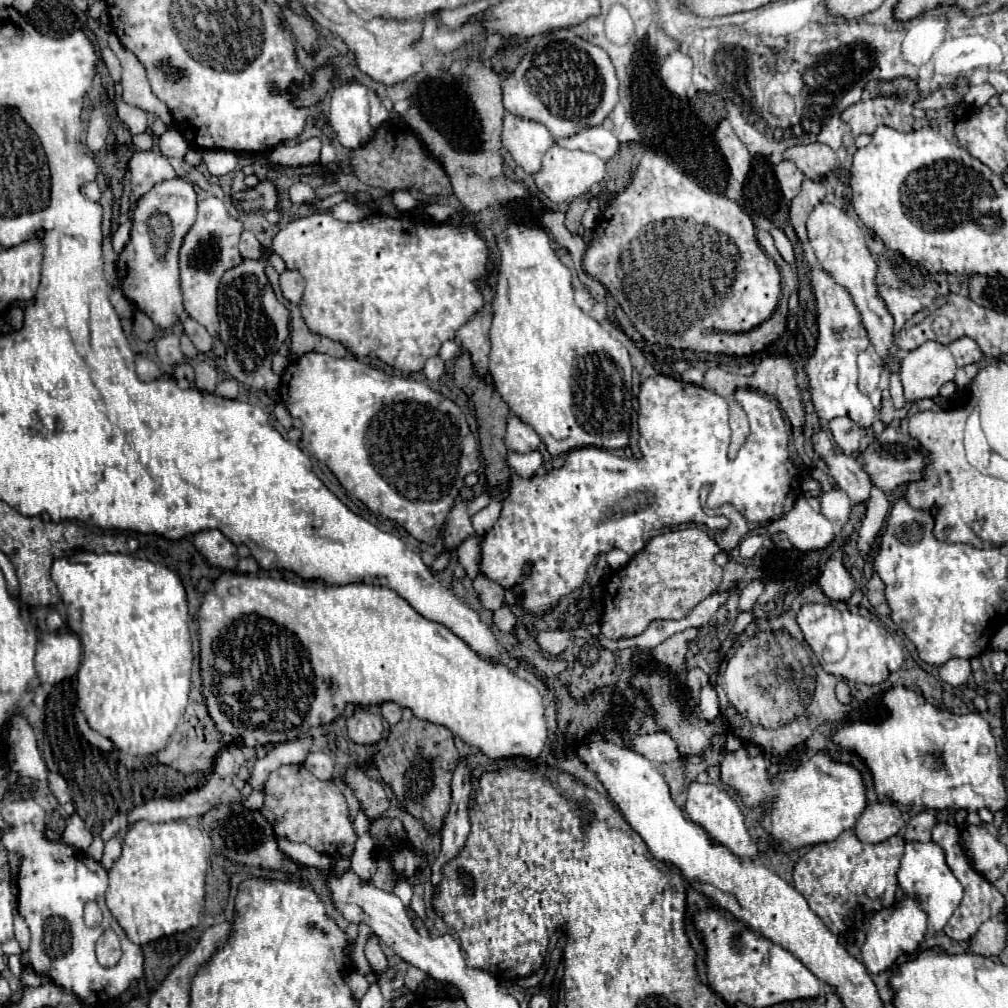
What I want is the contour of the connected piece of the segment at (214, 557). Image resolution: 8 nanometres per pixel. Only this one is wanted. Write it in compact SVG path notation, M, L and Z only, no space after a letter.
M203 530L193 536L197 550L205 556L205 560L221 570L235 570L239 556L237 546L229 542L219 530Z

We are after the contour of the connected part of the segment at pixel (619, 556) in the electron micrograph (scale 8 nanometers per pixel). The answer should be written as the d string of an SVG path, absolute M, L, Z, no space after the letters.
M611 550L611 552L607 552L607 564L609 564L613 570L623 568L627 562L629 562L629 556L627 556L623 550Z

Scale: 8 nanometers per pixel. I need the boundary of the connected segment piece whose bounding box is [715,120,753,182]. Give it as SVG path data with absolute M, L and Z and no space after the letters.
M727 120L719 122L715 138L717 138L717 144L719 144L721 152L725 154L725 160L729 164L729 168L731 168L731 174L739 182L743 182L747 178L747 174L749 174L751 160L753 160L747 146L737 138L737 134L731 130L731 124Z

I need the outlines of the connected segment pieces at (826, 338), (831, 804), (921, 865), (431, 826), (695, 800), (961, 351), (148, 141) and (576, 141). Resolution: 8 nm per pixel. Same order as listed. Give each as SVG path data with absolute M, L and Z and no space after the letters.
M813 268L811 272L813 294L817 298L817 324L819 324L819 338L815 354L807 360L807 378L809 378L809 392L815 412L821 420L833 420L837 416L849 416L861 428L871 428L875 418L875 408L871 400L857 390L857 354L863 352L871 340L861 324L859 312L849 296L849 292L835 284L835 280L825 272Z
M745 746L741 750L725 752L721 760L721 782L735 788L747 806L773 802L773 840L779 842L781 852L803 848L807 844L831 842L841 832L855 828L859 816L867 808L867 788L861 772L847 764L835 762L827 752L817 752L805 766L791 772L781 772L777 780L767 780L765 758L749 756Z
M907 842L905 844L905 854L901 860L899 868L899 886L907 896L915 896L921 900L923 910L929 916L929 932L939 932L951 918L951 914L957 910L963 898L963 886L955 878L955 874L949 870L945 862L945 852L937 842Z
M405 708L401 722L391 728L385 748L377 754L375 766L379 768L383 780L393 788L399 804L421 820L427 830L435 832L441 828L449 812L449 786L459 760L461 756L447 728L419 720Z
M691 782L689 794L687 794L687 804L685 812L691 822L697 822L715 844L721 844L729 848L737 858L753 858L755 850L751 850L751 840L749 832L745 828L745 818L739 808L739 798L715 784L701 784L701 782Z
M959 338L959 340L951 342L949 350L951 350L951 354L953 354L953 358L955 358L959 368L983 360L983 354L981 354L977 342L971 340L971 338Z
M147 133L139 134L132 137L132 144L135 149L135 151L147 151L149 148L152 148L153 145L153 139L154 137L154 143L158 141L158 138L154 135L150 135Z
M595 126L595 128L585 128L583 132L571 136L571 138L563 138L557 140L557 144L569 148L569 150L585 150L585 152L593 152L603 160L611 160L621 142L617 140L617 136L609 130L605 130L603 126Z

